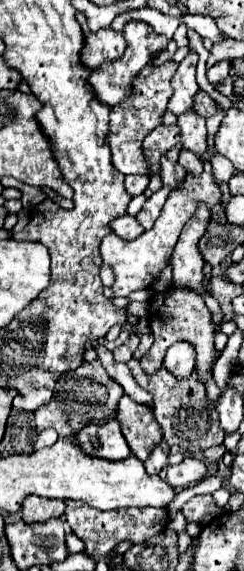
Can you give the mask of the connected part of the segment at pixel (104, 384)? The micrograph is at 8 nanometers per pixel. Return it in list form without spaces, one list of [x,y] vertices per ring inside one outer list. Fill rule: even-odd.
[[[99,361],[87,363],[87,375],[89,377],[77,377],[77,369],[75,369],[59,377],[51,403],[35,411],[35,425],[39,433],[47,427],[53,427],[59,433],[59,437],[69,437],[69,435],[79,433],[91,419],[101,419],[103,415],[107,419],[115,417],[117,403],[123,395],[123,389],[115,381],[111,381],[111,377],[107,377]]]

